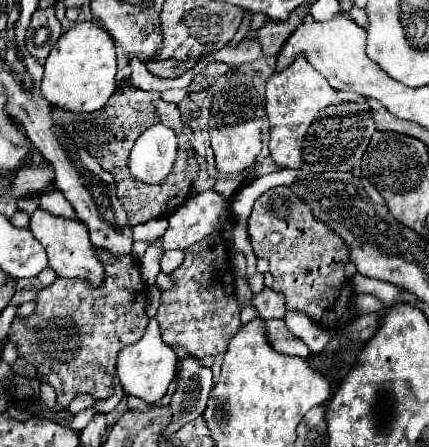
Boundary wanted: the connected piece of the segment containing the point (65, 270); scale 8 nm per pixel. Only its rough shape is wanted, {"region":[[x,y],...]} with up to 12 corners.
{"region":[[31,215],[57,277],[101,285],[103,265],[85,223]]}

